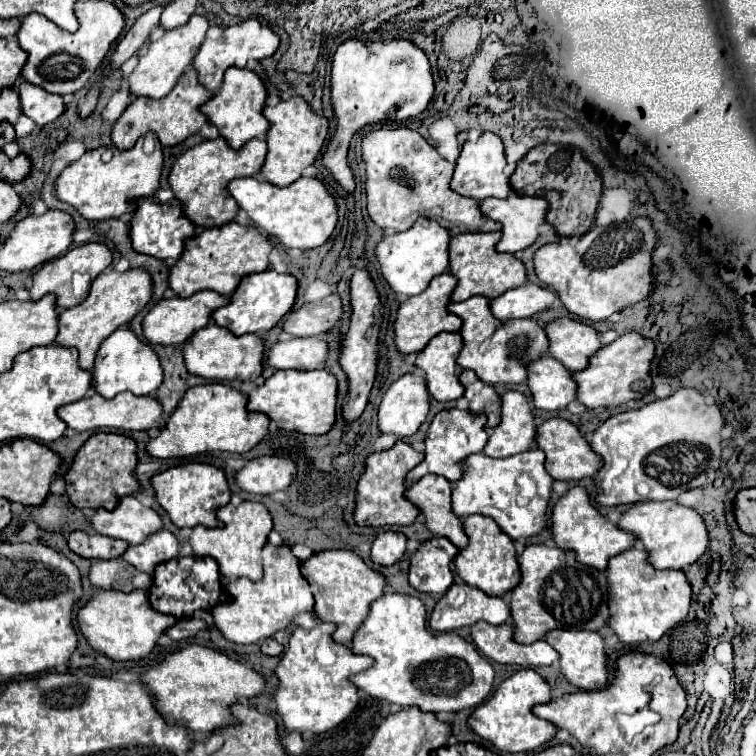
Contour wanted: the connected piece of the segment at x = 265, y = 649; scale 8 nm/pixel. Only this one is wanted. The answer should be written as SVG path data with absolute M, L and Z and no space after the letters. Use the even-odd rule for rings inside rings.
M267 638L267 640L261 644L261 652L267 654L267 656L279 656L279 654L283 652L283 646L281 646L277 640Z

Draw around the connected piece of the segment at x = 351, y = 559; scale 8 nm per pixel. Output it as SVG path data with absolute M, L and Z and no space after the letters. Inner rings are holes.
M323 550L315 552L311 558L301 562L301 574L307 578L311 592L315 596L315 616L321 622L335 624L335 634L331 636L339 644L349 644L359 622L367 618L369 604L381 596L385 588L385 578L373 572L355 552L351 550Z

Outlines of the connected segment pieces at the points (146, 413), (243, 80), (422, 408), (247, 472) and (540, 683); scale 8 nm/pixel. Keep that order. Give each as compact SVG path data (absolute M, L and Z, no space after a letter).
M99 394L85 396L77 402L65 404L57 410L59 418L67 424L67 428L73 428L77 432L93 430L93 428L119 428L119 430L147 430L153 428L155 424L163 424L163 412L159 410L159 402L155 398L145 398L145 396L133 396L133 394L117 394L113 400L99 398Z
M229 68L225 72L223 84L199 110L219 130L219 136L223 136L229 146L239 150L245 142L257 136L261 138L265 136L265 130L267 130L267 118L263 118L265 98L267 98L267 90L255 72L247 68Z
M405 374L385 392L377 420L383 434L413 436L429 412L429 394L421 374Z
M261 456L249 460L239 472L235 472L235 484L251 494L271 494L285 490L295 474L295 464L287 458Z
M519 670L517 674L503 680L501 686L491 694L491 698L487 702L483 702L481 706L477 706L473 710L467 724L477 736L491 742L499 750L505 750L505 752L537 750L543 744L547 744L557 730L555 726L551 726L551 722L535 718L535 714L531 714L531 708L535 704L551 700L549 690L551 690L549 684L537 672Z

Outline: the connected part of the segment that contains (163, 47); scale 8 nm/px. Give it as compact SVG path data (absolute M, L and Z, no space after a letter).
M193 14L187 24L179 26L175 30L167 30L159 40L151 42L147 54L137 58L137 66L127 76L129 92L135 96L147 96L147 98L155 98L155 100L165 98L171 92L171 88L175 86L175 82L179 80L179 74L183 74L183 70L187 70L191 66L191 58L195 58L199 46L203 44L207 28L209 28L207 18Z

